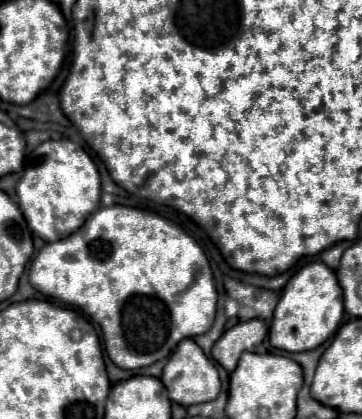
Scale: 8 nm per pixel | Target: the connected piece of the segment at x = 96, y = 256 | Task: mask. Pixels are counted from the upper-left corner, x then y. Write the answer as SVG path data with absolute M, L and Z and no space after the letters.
M131 206L99 208L81 230L69 238L45 244L29 266L29 282L47 298L79 308L99 324L109 358L123 370L135 370L163 360L183 338L205 334L217 310L213 274L199 244L181 226Z

